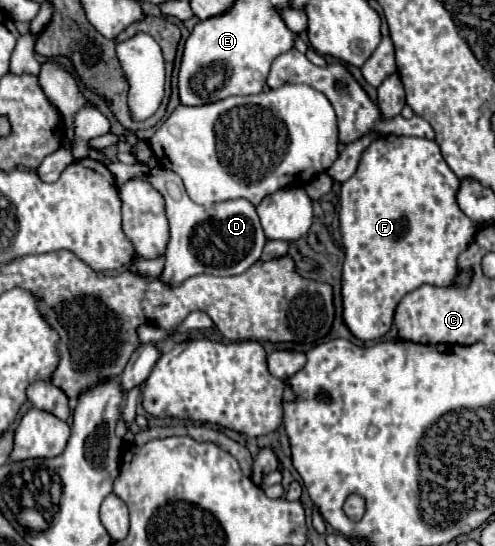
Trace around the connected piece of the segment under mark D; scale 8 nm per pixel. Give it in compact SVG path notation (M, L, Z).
M114 161L108 165L110 173L114 175L116 183L122 185L128 179L144 179L160 191L166 203L166 217L170 223L170 239L166 247L166 265L162 279L168 283L182 283L192 275L240 275L248 267L252 267L264 249L266 235L262 231L256 207L248 203L248 199L234 199L224 203L212 203L212 205L198 205L194 203L186 189L182 179L160 165L156 167L144 167L140 165L124 165L120 161Z

